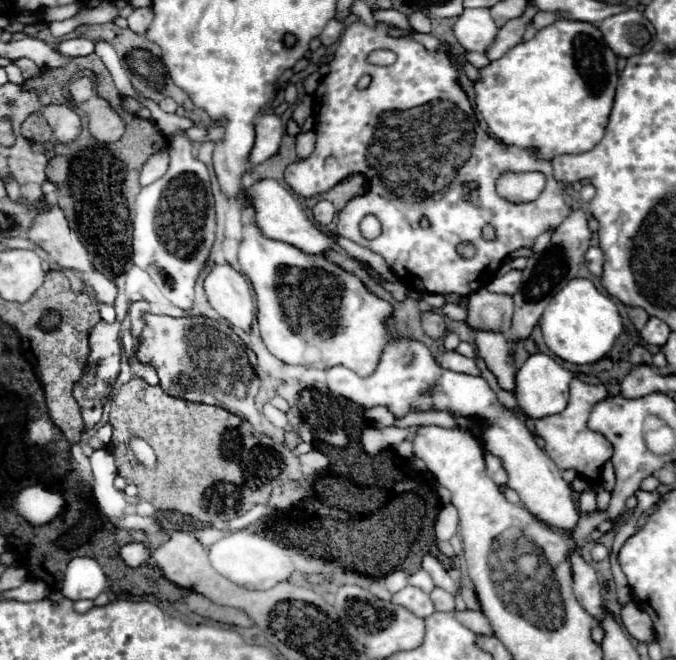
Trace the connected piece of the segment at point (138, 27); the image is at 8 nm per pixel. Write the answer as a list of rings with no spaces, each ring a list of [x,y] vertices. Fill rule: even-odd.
[[[138,8],[128,16],[128,28],[136,34],[144,34],[152,22],[152,10],[150,8]]]

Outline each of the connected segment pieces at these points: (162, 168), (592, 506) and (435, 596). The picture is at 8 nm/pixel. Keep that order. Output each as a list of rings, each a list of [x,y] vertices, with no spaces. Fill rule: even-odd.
[[[164,148],[164,150],[156,152],[154,156],[150,156],[150,160],[144,164],[144,168],[140,172],[140,184],[146,186],[146,184],[152,184],[154,180],[158,180],[166,172],[168,162],[170,162],[168,148]]]
[[[582,492],[580,494],[580,512],[594,512],[596,510],[596,494]]]
[[[434,588],[432,594],[430,594],[432,602],[434,602],[434,608],[438,612],[450,612],[452,606],[454,606],[454,596],[442,588]]]

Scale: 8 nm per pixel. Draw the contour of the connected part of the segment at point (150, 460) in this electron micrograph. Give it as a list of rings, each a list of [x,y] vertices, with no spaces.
[[[134,438],[132,440],[132,450],[134,450],[134,454],[136,454],[136,458],[144,464],[144,466],[154,466],[156,464],[156,458],[154,458],[154,452],[152,452],[152,448],[144,442],[144,440],[138,440],[138,438]]]

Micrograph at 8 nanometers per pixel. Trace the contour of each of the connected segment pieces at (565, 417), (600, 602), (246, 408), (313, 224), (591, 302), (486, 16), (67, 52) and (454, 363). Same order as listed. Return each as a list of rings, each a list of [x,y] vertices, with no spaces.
[[[572,378],[568,406],[560,414],[552,414],[536,420],[536,434],[546,442],[546,452],[560,470],[572,468],[580,476],[596,480],[600,476],[604,462],[610,460],[612,444],[600,432],[592,432],[586,426],[590,410],[594,408],[594,404],[598,404],[604,398],[608,398],[608,392],[602,384],[586,384],[580,378]]]
[[[580,554],[570,556],[572,568],[574,568],[574,594],[582,608],[598,622],[604,620],[604,598],[602,598],[602,584],[594,572],[592,566],[588,566]]]
[[[146,316],[138,358],[154,364],[160,376],[160,386],[170,396],[184,396],[192,402],[214,404],[242,416],[250,424],[260,424],[262,414],[254,406],[256,372],[248,360],[248,348],[226,324],[210,318],[170,318]]]
[[[258,180],[252,186],[248,186],[246,194],[252,198],[252,204],[256,208],[256,220],[264,236],[294,244],[296,248],[302,248],[304,252],[310,252],[316,256],[326,256],[328,250],[332,250],[334,236],[324,226],[320,226],[316,220],[312,220],[302,210],[300,202],[276,180]]]
[[[574,278],[550,300],[540,318],[540,328],[546,346],[556,356],[572,364],[590,364],[610,352],[624,324],[616,302],[607,293],[596,288],[588,278]]]
[[[464,8],[454,24],[454,36],[466,50],[486,52],[496,34],[498,28],[490,16],[490,8]]]
[[[79,37],[64,40],[64,42],[56,44],[54,48],[56,48],[62,56],[70,56],[70,58],[74,58],[74,56],[88,56],[88,54],[92,54],[95,49],[95,44],[89,39]]]
[[[446,350],[446,352],[442,352],[442,354],[438,356],[438,362],[440,362],[444,368],[450,368],[450,370],[454,370],[454,372],[464,372],[464,374],[472,374],[472,376],[478,376],[478,374],[480,374],[476,362],[474,362],[472,358],[466,358],[466,356],[458,354],[456,350],[452,350],[452,352]]]

